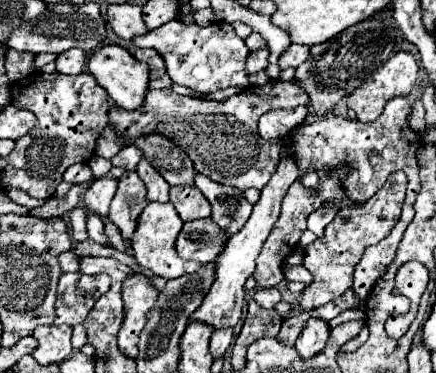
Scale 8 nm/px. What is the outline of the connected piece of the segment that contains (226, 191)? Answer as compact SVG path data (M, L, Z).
M197 173L195 185L211 203L211 219L223 229L225 239L231 239L247 223L253 205L249 205L249 201L243 197L239 189L213 183L205 175Z

